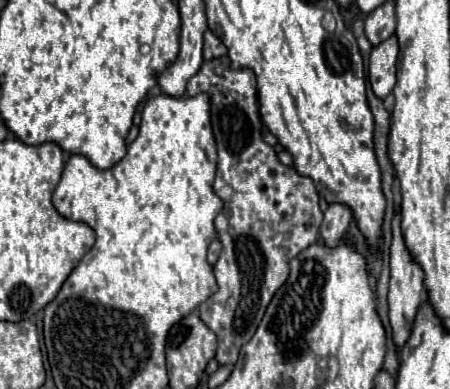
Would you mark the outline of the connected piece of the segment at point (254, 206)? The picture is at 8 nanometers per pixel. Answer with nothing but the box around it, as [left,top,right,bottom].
[186,56,322,364]

